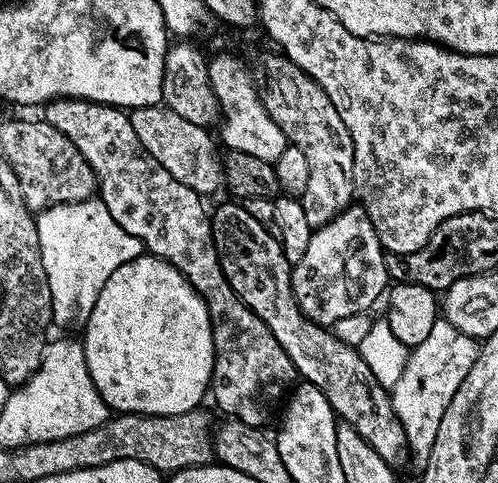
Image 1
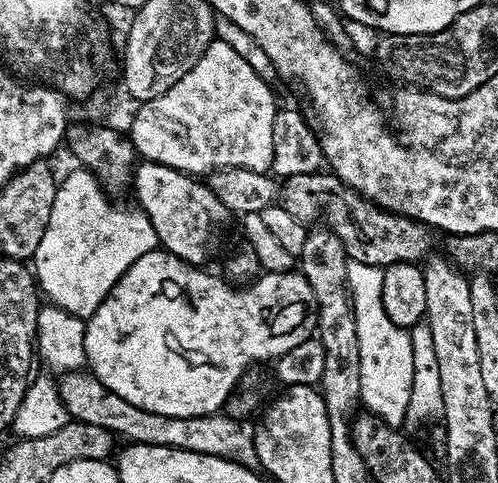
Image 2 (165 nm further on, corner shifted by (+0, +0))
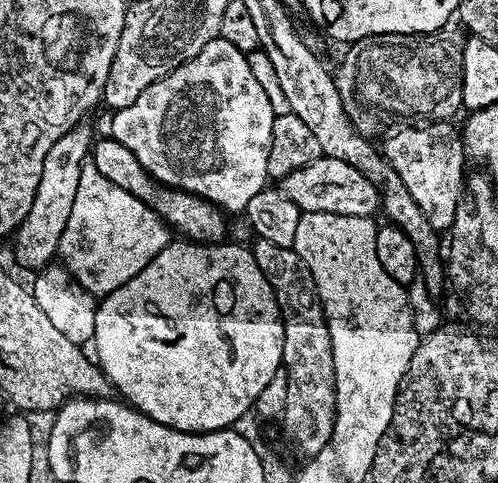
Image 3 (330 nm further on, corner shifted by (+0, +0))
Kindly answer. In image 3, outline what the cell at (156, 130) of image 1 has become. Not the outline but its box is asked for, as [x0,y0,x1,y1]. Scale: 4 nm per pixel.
[278,154,382,217]

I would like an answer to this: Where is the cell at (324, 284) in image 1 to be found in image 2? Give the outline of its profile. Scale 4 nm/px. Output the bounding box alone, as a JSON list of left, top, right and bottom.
[84,250,318,418]

